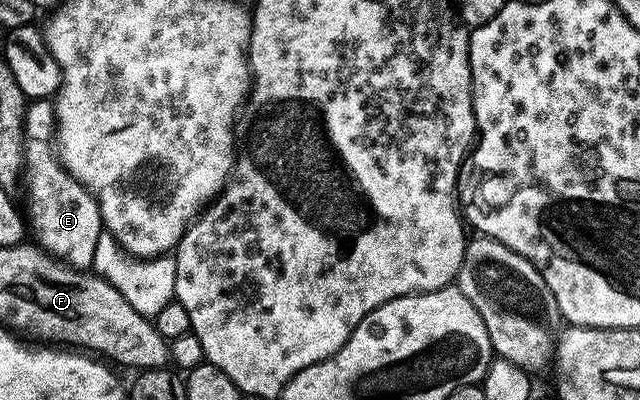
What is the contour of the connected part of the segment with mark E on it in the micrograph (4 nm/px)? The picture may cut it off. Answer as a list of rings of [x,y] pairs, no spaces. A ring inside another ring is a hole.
[[[34,99],[27,104],[24,133],[24,183],[30,187],[30,201],[34,204],[33,240],[59,261],[74,269],[89,270],[94,263],[96,243],[104,232],[102,216],[97,199],[62,165],[56,148],[56,105],[53,100]]]

